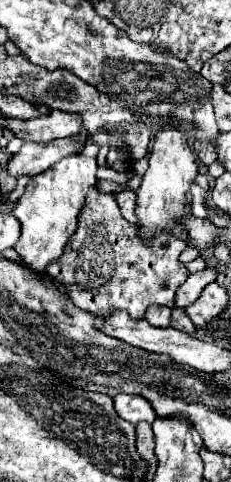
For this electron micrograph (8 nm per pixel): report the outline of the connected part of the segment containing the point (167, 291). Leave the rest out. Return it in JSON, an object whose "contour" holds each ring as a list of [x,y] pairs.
{"contour":[[[94,188],[94,190],[90,190],[86,210],[82,210],[82,214],[78,216],[78,230],[74,234],[74,242],[70,242],[70,246],[66,246],[66,254],[62,254],[62,258],[58,258],[58,262],[54,262],[54,266],[48,266],[46,272],[50,274],[52,280],[66,286],[74,306],[78,306],[80,310],[90,312],[94,316],[100,316],[100,318],[108,318],[114,310],[126,310],[130,314],[130,318],[142,320],[146,308],[152,304],[166,304],[170,308],[174,308],[174,292],[188,276],[186,268],[178,264],[178,256],[186,248],[186,244],[176,236],[170,236],[170,240],[166,240],[166,236],[162,236],[162,238],[158,238],[158,248],[142,246],[142,242],[138,242],[138,236],[134,234],[134,230],[136,230],[136,226],[126,222],[124,216],[120,214],[114,196],[100,194]]]}

